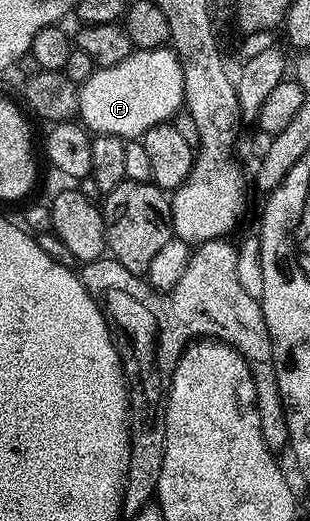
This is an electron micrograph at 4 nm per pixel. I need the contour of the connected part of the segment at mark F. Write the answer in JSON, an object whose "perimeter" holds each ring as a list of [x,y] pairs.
{"perimeter":[[[162,47],[157,49],[135,49],[132,50],[130,55],[115,65],[106,65],[96,68],[94,73],[91,73],[89,78],[82,82],[79,92],[79,106],[78,114],[80,122],[84,125],[84,128],[89,130],[92,134],[98,136],[113,136],[122,137],[125,141],[142,138],[143,133],[149,129],[149,127],[157,126],[168,122],[170,117],[178,108],[181,109],[183,105],[183,67],[182,62],[178,58],[178,54],[172,48]]]}

